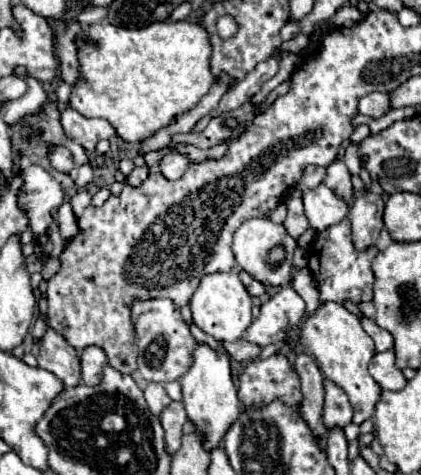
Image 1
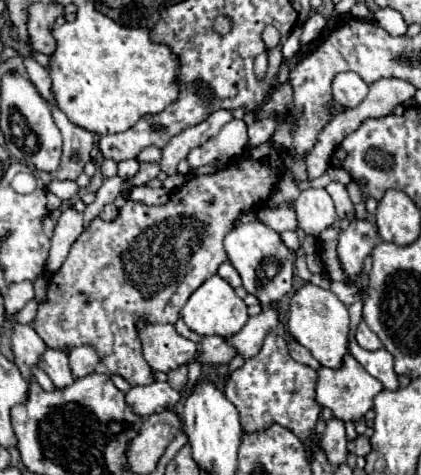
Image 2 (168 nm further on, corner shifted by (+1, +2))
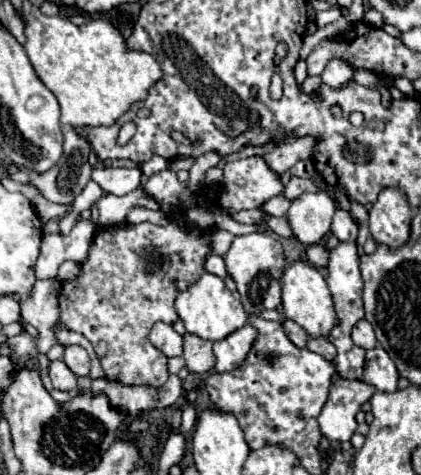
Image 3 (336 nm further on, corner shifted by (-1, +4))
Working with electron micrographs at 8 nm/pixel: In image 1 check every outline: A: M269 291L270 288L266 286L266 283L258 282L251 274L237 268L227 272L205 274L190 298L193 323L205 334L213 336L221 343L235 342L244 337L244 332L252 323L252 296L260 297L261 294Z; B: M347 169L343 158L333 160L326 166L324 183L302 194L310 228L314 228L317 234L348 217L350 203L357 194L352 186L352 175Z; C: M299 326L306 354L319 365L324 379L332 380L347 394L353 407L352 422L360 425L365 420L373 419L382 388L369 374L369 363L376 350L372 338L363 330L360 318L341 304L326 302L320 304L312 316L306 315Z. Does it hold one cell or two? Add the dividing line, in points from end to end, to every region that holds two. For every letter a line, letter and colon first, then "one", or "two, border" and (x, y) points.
A: two, border (238, 269), (241, 281), (251, 296)
B: two, border (324, 184), (328, 185), (349, 203)
C: one

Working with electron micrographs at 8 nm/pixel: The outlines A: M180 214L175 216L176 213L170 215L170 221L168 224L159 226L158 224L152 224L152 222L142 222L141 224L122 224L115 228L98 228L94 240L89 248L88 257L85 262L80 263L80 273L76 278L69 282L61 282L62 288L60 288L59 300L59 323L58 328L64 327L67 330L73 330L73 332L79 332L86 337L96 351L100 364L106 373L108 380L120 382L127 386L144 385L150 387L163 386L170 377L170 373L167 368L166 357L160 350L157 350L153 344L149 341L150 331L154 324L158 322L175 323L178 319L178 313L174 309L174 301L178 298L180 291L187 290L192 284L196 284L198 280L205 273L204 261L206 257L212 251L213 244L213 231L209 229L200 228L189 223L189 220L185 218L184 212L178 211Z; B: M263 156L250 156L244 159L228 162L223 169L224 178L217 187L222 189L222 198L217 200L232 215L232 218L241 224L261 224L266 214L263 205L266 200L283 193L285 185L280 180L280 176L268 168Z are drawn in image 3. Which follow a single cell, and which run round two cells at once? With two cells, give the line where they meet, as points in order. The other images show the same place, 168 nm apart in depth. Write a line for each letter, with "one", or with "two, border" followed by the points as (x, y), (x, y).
A: one
B: two, border (262, 206), (258, 205), (248, 209), (240, 209), (232, 215)

